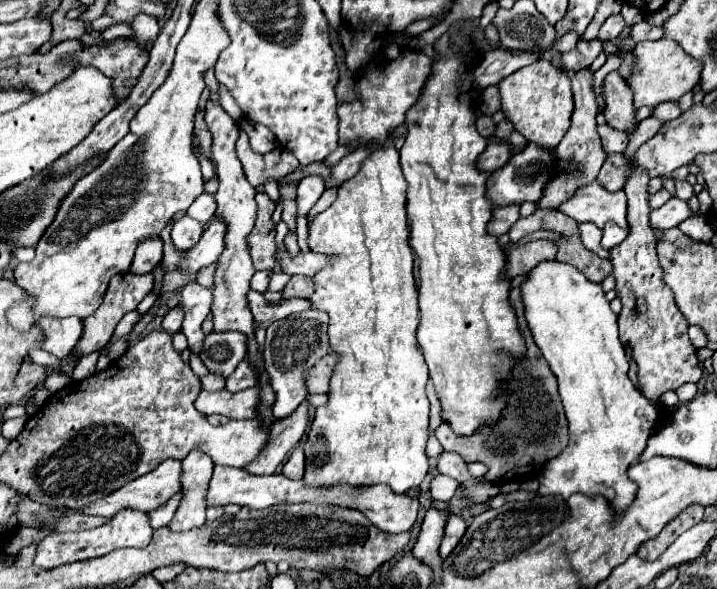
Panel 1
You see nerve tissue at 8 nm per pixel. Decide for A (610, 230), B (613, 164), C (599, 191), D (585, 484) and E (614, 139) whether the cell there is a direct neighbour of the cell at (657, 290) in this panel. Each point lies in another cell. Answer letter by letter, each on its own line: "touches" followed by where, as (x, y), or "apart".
A: touches (620, 241)
B: touches (628, 168)
C: touches (627, 208)
D: touches (618, 332)
E: touches (626, 143)

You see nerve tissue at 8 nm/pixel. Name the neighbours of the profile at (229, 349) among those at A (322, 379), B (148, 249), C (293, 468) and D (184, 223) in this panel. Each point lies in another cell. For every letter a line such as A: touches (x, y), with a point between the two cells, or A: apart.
A: apart
B: apart
C: apart
D: apart

